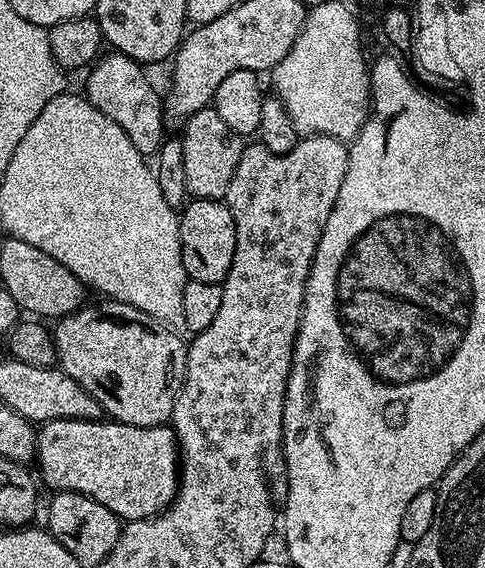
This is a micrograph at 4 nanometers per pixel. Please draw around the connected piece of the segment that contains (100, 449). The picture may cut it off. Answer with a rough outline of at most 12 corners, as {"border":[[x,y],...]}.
{"border":[[51,420],[39,478],[151,518],[179,485],[168,425]]}

